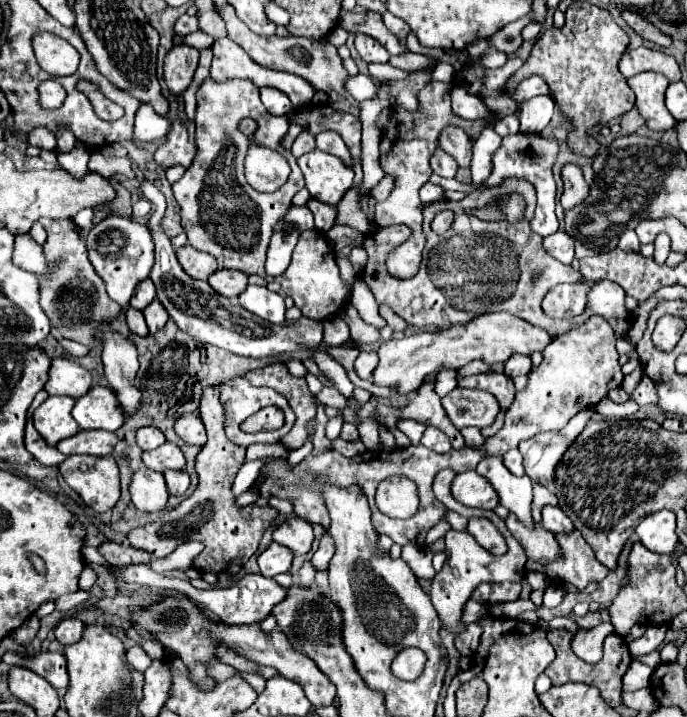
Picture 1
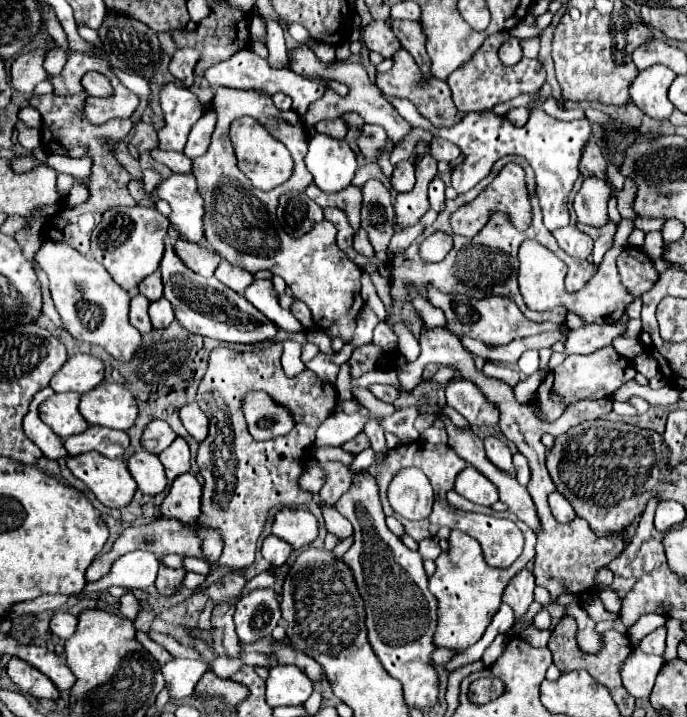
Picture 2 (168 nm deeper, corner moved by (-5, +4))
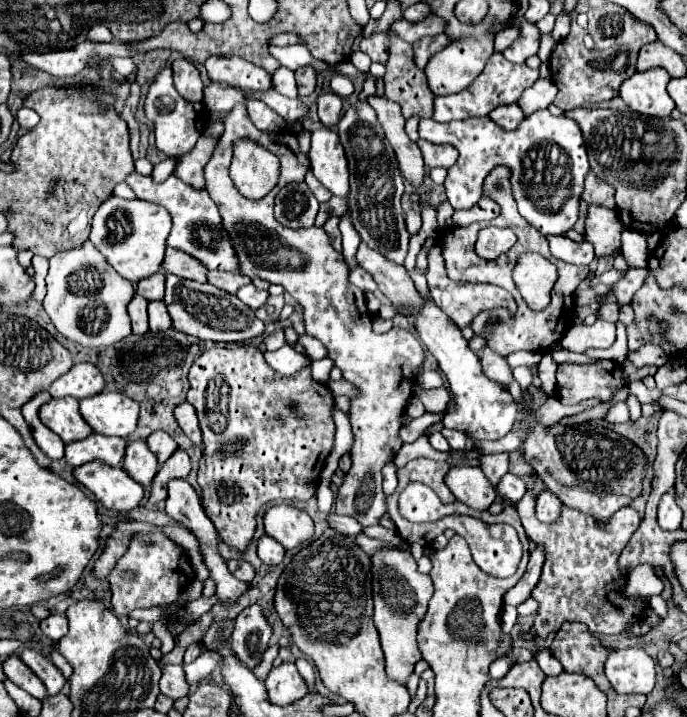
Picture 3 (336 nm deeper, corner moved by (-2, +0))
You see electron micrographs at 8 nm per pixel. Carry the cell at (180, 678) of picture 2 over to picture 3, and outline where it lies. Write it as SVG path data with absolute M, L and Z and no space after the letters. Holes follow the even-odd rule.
M212 651L202 653L196 661L192 661L190 665L184 665L186 683L188 685L196 685L196 683L204 681L218 663L220 663L220 657L218 655L212 655Z

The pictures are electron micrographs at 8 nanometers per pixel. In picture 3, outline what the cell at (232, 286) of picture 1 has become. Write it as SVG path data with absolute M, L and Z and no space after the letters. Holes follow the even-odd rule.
M208 271L208 283L228 291L228 293L236 293L242 285L248 285L250 279L242 273L232 273L232 271Z

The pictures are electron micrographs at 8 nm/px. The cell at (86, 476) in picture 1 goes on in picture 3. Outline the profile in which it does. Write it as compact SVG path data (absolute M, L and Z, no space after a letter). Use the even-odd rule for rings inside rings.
M90 461L76 467L74 477L110 511L130 511L144 497L144 487L122 467L108 467L100 461Z

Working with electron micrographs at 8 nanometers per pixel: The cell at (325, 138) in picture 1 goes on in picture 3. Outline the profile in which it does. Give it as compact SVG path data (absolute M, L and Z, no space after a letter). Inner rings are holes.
M322 93L318 97L318 117L324 127L334 127L340 121L342 99L336 93Z

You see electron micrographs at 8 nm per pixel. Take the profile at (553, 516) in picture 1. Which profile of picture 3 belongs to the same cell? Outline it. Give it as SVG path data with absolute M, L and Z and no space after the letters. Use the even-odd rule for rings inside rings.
M542 491L538 495L538 505L536 505L536 517L542 523L556 523L556 519L560 519L560 511L562 511L562 501L552 495L550 491Z

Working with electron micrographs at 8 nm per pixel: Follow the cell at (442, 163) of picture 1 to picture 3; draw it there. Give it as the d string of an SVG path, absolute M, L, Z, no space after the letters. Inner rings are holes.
M424 139L418 141L418 147L424 157L426 171L430 173L434 167L452 167L458 159L458 151L452 145L434 145Z

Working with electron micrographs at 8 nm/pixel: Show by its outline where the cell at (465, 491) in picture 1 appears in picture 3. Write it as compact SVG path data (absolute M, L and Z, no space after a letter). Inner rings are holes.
M452 467L446 485L460 503L478 511L486 511L496 499L494 487L478 467Z

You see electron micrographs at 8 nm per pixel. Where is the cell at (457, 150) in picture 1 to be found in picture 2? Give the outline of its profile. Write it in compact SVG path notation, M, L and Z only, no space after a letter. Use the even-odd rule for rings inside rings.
M399 49L395 55L393 55L393 67L391 71L387 73L379 73L377 79L375 79L377 87L387 95L387 97L403 97L403 99L409 99L411 103L415 103L415 107L419 109L419 113L427 119L431 119L437 127L441 125L451 125L451 123L457 123L463 115L459 111L455 111L455 105L453 105L453 99L451 99L451 89L445 81L441 79L425 79L423 73L419 71L419 67L413 63L413 57L409 51L405 49Z

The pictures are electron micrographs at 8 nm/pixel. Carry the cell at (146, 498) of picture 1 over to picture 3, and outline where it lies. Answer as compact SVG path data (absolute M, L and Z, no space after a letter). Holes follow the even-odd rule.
M134 441L134 443L130 443L126 447L126 455L122 459L122 467L142 487L150 487L152 479L156 477L156 471L158 471L158 461L156 461L156 455L148 449L146 443Z

